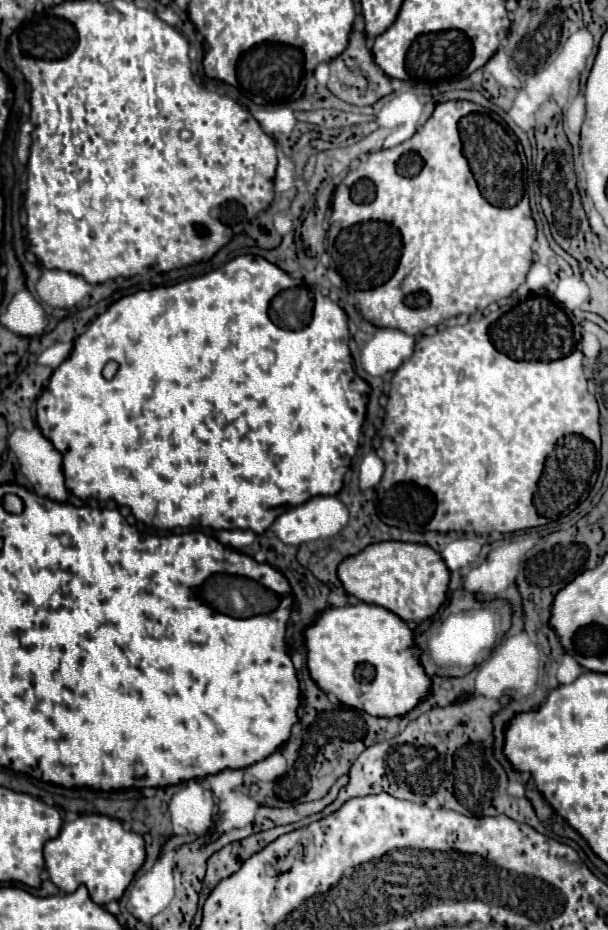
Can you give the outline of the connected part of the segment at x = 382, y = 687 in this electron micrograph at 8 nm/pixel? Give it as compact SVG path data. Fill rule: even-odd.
M344 605L344 607L328 607L316 615L316 621L304 631L306 659L312 681L324 691L340 699L340 703L362 709L376 717L394 717L408 713L416 703L428 697L430 693L430 677L418 663L418 649L414 647L414 637L408 625L394 613L378 605ZM370 663L376 669L376 675L368 683L360 683L356 679L356 665Z

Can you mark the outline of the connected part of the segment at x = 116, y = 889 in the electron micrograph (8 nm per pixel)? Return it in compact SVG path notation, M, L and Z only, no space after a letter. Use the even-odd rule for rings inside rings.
M80 815L62 825L58 837L44 845L50 881L64 893L74 893L80 885L86 885L90 899L98 905L116 901L124 895L134 873L144 863L144 857L144 839L134 831L126 831L120 821L106 815Z

